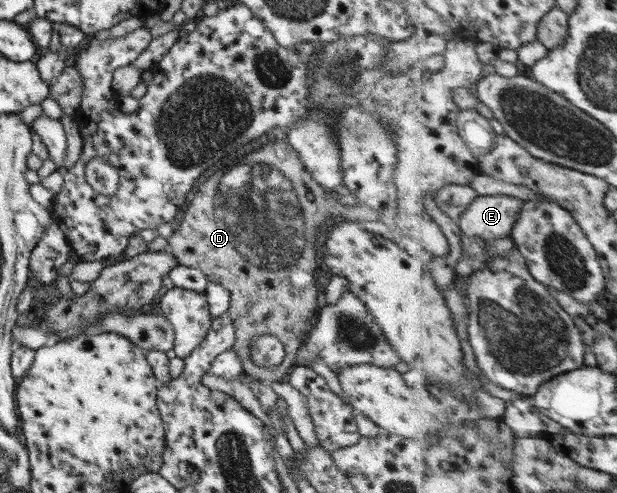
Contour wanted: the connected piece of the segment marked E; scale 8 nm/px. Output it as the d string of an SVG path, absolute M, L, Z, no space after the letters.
M506 194L480 196L461 215L459 220L460 228L467 237L479 236L488 244L493 240L499 240L499 238L511 238L516 220L522 211L523 203L524 201L519 197L507 196Z

